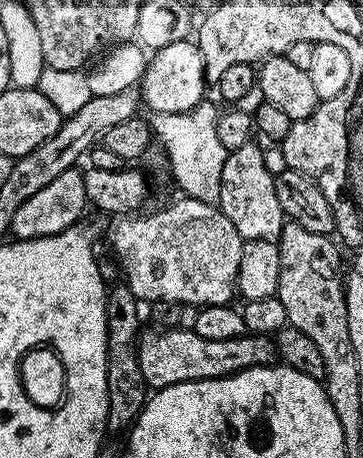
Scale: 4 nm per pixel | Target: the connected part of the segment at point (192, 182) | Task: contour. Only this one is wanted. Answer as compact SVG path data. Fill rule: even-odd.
M209 99L199 106L183 113L159 114L154 112L149 119L154 134L158 137L171 165L171 171L183 189L182 194L193 200L218 204L219 189L222 185L223 165L226 164L228 151L219 138L218 117L220 110Z

